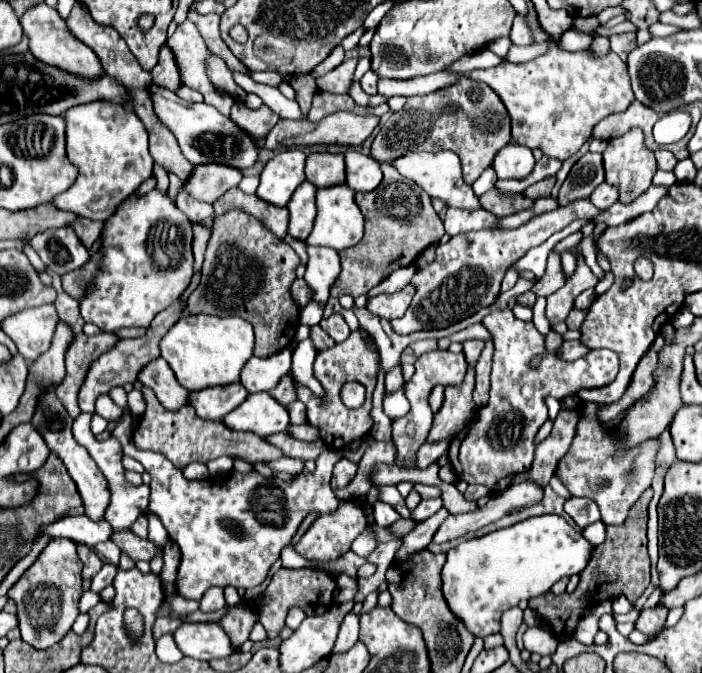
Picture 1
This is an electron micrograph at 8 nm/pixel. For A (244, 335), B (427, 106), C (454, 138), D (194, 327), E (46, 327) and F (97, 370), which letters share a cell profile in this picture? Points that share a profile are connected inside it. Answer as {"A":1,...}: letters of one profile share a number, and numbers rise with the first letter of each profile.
{"A":1,"B":2,"C":2,"D":1,"E":3,"F":4}

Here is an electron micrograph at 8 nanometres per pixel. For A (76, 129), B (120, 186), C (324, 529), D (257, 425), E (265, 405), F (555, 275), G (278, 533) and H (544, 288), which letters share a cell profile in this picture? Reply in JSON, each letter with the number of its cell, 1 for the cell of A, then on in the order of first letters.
{"A":1,"B":1,"C":2,"D":3,"E":3,"F":4,"G":5,"H":4}

